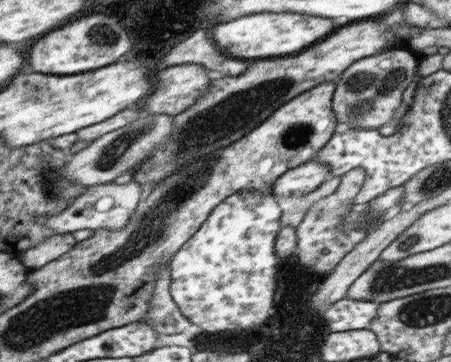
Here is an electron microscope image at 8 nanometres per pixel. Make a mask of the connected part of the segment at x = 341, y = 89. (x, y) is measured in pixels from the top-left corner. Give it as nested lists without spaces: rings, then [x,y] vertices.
[[[392,48],[355,61],[335,80],[333,112],[339,124],[347,124],[347,128],[379,128],[387,124],[401,102],[401,92],[413,81],[415,68],[417,60],[408,48]]]

